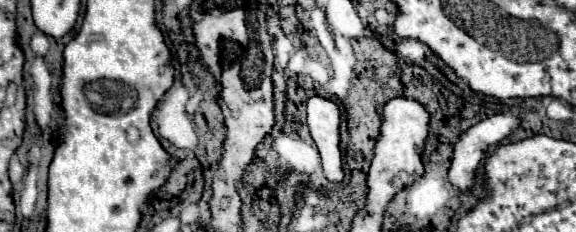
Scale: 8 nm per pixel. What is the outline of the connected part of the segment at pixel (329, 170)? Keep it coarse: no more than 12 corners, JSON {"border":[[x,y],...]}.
{"border":[[308,99],[308,127],[330,181],[342,181],[340,107]]}

